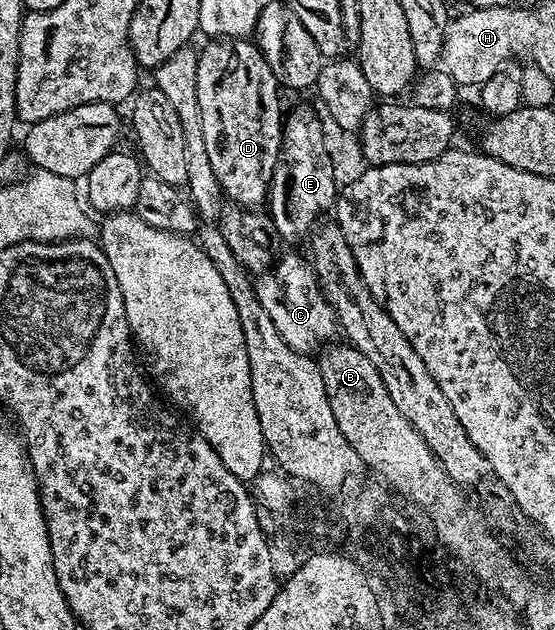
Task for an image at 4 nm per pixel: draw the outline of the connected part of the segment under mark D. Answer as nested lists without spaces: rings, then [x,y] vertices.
[[[238,37],[212,39],[208,43],[198,53],[198,107],[202,111],[202,139],[206,139],[206,155],[210,155],[210,167],[214,167],[214,175],[225,194],[228,192],[230,196],[245,201],[245,206],[260,207],[265,204],[280,154],[282,89],[256,43]]]

